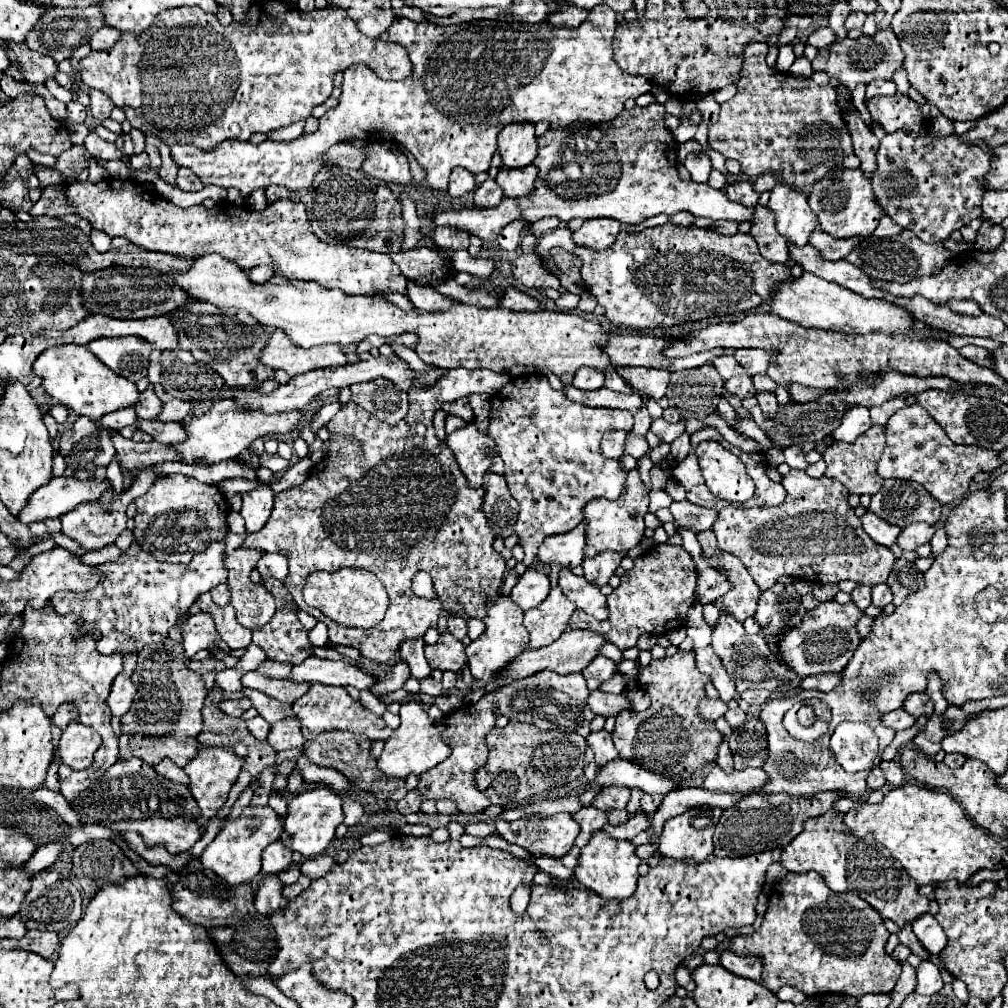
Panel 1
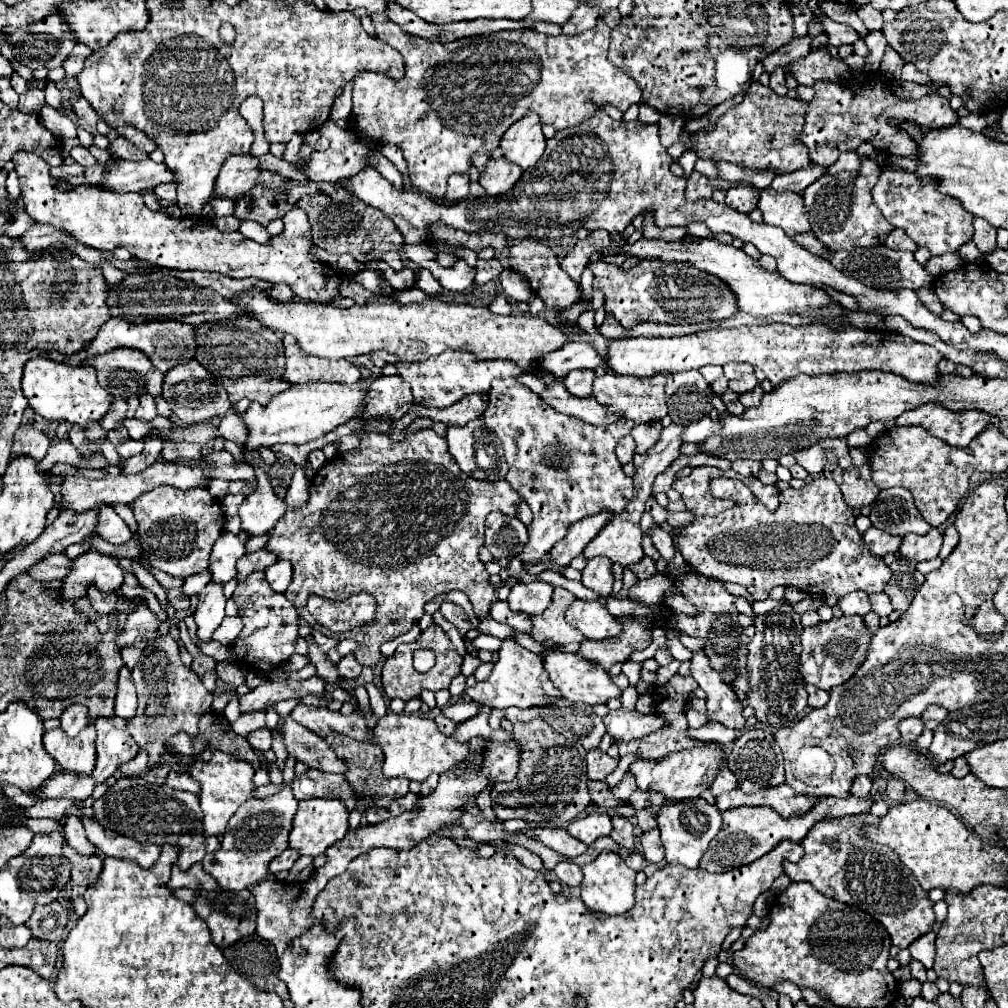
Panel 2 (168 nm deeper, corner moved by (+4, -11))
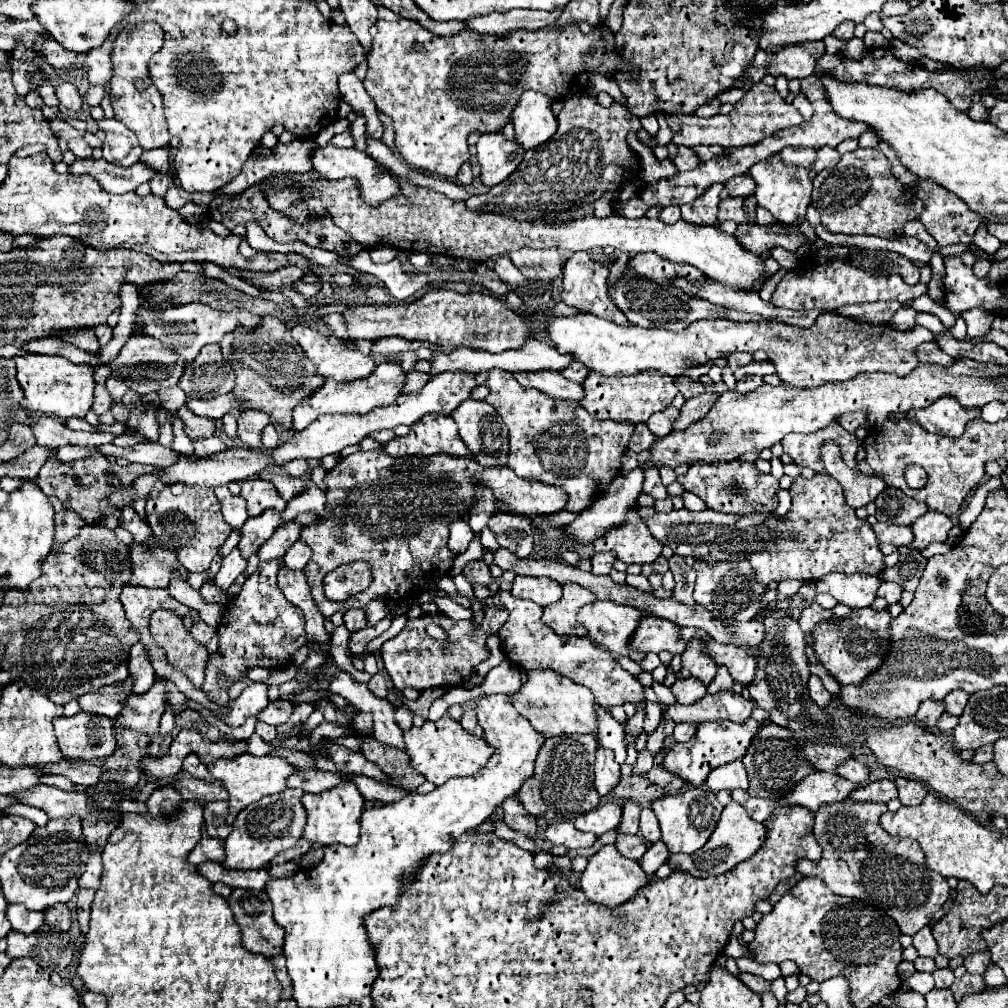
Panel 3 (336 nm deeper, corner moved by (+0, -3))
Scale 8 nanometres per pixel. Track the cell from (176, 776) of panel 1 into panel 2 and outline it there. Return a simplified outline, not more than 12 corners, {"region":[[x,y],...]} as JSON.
{"region":[[169,772],[165,784],[199,794],[199,782],[189,774]]}

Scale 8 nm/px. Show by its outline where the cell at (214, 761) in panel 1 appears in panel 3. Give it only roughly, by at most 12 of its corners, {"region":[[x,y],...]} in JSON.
{"region":[[235,756],[207,770],[229,792],[227,824],[295,772],[279,756]]}

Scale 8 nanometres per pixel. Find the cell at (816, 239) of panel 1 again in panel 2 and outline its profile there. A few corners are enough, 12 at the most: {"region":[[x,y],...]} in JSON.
{"region":[[813,232],[793,238],[811,254],[827,254],[829,250]]}

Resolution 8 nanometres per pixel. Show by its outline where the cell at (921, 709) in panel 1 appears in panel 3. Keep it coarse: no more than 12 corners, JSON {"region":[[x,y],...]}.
{"region":[[953,690],[943,698],[945,712],[959,716],[969,694]]}

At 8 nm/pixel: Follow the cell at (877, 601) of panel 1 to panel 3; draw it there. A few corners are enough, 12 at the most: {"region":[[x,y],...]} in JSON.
{"region":[[881,582],[877,596],[887,604],[899,602],[901,588],[893,582]]}

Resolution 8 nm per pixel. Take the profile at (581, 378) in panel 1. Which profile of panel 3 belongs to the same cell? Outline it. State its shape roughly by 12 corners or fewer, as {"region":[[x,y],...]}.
{"region":[[573,360],[561,374],[569,380],[583,382],[591,370]]}

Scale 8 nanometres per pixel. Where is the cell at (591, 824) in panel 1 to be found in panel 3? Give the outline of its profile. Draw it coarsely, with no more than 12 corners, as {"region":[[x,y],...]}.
{"region":[[605,802],[579,816],[575,828],[601,836],[617,828],[621,806]]}

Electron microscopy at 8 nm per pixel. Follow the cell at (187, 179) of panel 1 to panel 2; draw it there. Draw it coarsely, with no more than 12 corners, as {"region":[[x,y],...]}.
{"region":[[175,184],[153,188],[157,200],[173,200]]}

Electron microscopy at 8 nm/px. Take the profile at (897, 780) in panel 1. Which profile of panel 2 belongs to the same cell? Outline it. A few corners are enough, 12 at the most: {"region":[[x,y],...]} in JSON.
{"region":[[891,778],[885,796],[889,802],[905,800],[905,784]]}

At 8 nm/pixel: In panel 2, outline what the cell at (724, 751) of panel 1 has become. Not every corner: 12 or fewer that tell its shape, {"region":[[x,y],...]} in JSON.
{"region":[[723,766],[711,784],[713,796],[721,796],[737,788],[737,778],[727,766]]}

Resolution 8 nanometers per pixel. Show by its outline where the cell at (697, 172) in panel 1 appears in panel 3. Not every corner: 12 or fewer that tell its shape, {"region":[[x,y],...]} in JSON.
{"region":[[711,184],[703,196],[683,204],[683,220],[715,224],[723,184]]}

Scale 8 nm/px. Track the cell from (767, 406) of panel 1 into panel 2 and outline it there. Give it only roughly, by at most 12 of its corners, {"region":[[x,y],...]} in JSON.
{"region":[[761,386],[741,395],[745,407],[758,406],[764,394]]}

